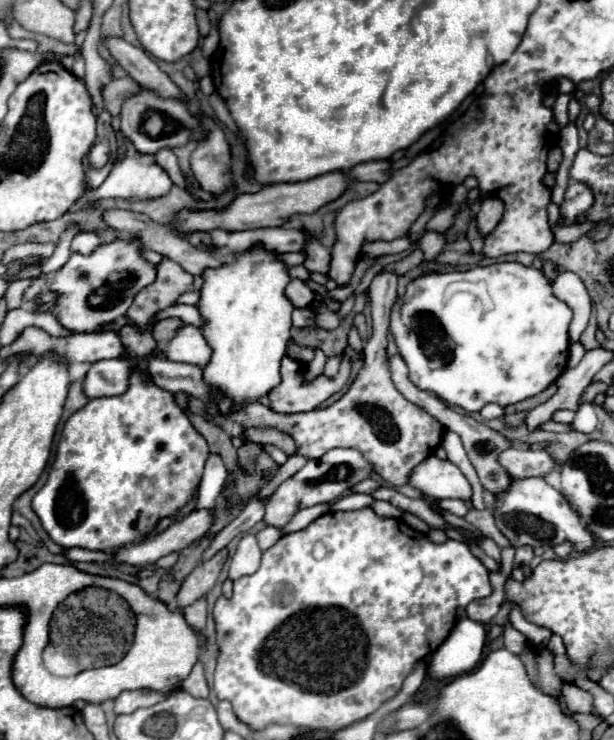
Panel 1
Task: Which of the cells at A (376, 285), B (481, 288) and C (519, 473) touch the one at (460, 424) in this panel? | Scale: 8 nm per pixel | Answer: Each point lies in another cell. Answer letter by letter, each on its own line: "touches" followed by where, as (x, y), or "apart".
A: touches (408, 399)
B: touches (429, 391)
C: touches (503, 465)

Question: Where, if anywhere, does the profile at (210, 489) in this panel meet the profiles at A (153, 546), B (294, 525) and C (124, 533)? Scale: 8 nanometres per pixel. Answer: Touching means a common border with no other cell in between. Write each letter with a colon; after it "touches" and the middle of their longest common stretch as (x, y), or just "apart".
A: touches (206, 508)
B: apart
C: touches (203, 470)

